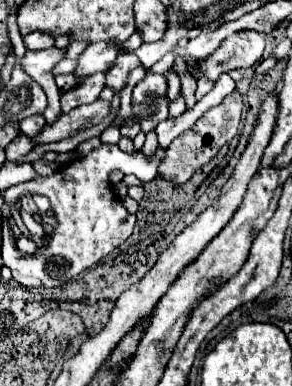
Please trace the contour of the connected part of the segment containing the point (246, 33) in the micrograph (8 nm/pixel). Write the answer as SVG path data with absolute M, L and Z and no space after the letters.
M252 29L236 31L228 35L220 47L200 61L202 75L210 81L218 81L218 75L232 69L248 69L256 65L264 55L264 35Z

